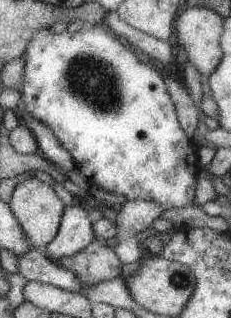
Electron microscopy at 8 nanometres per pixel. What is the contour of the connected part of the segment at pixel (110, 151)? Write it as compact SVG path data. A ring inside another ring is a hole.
M104 23L83 27L74 33L61 32L51 35L48 29L37 30L28 41L25 51L20 57L25 61L23 65L23 80L19 102L23 103L25 111L28 111L34 118L44 123L55 134L57 141L70 153L73 163L79 168L81 175L85 177L89 185L97 186L101 191L110 191L127 200L147 200L157 204L161 209L170 207L187 207L195 203L195 175L201 167L197 160L197 147L192 139L185 135L176 118L173 102L167 93L163 83L162 71L157 66L151 66L141 62L135 56L136 50L117 38Z

